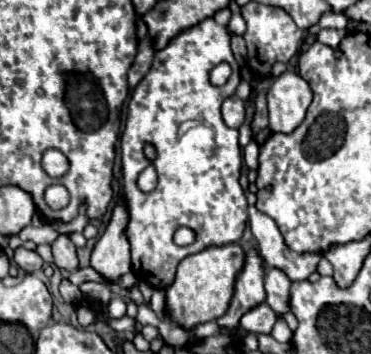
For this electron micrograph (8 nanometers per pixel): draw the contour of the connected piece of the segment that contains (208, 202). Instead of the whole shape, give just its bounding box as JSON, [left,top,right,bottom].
[121,18,247,290]

